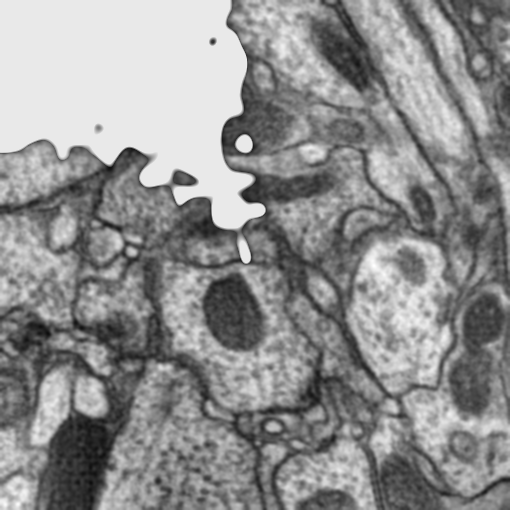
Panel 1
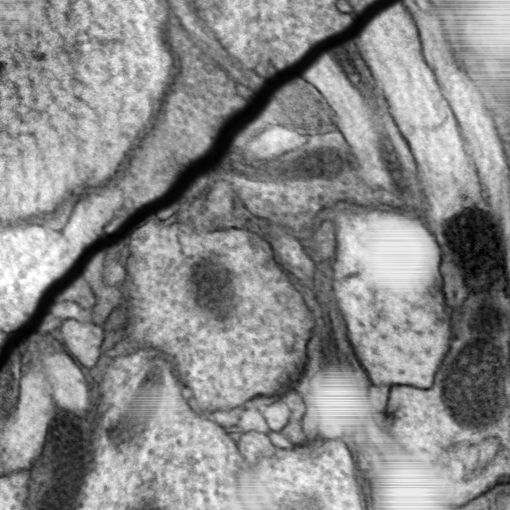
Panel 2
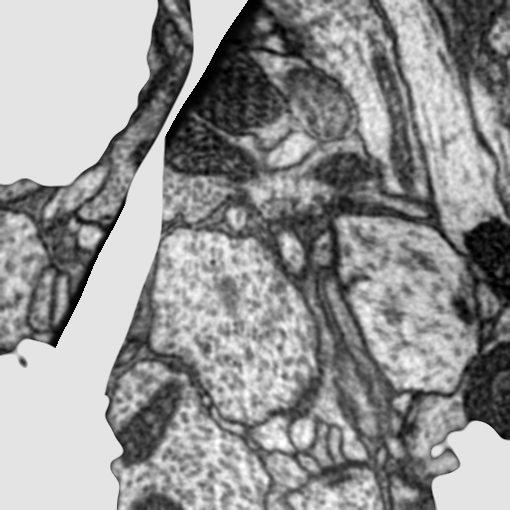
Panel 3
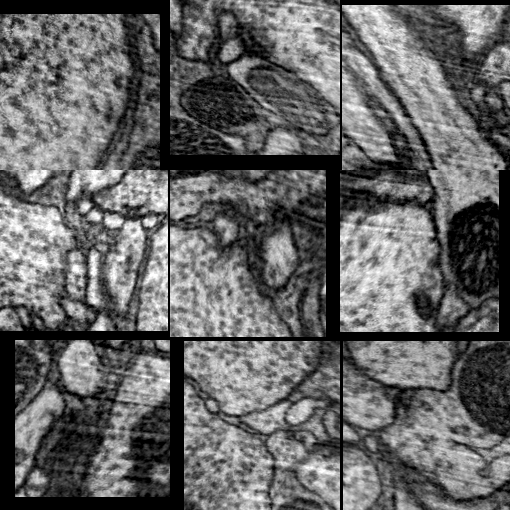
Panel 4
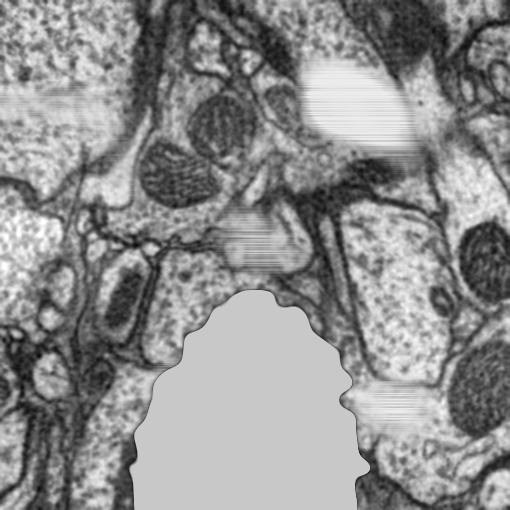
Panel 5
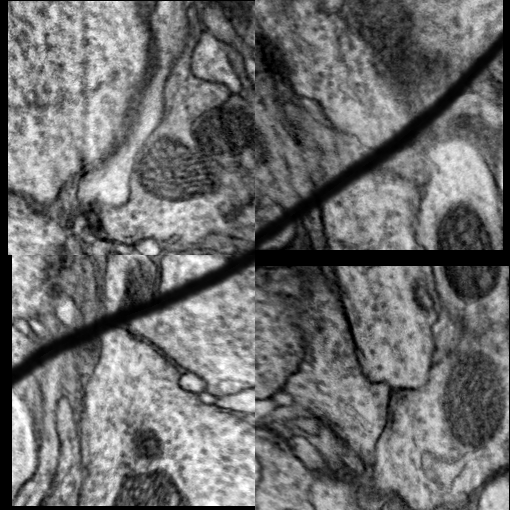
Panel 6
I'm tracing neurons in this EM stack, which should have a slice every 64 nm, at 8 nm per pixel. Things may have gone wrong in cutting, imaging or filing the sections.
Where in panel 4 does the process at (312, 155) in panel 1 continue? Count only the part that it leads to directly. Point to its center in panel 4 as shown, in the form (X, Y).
(285, 143)

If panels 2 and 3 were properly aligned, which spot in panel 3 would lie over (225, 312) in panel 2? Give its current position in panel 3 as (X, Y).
(241, 317)

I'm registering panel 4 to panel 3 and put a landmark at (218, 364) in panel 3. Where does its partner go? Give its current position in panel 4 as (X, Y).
(217, 371)

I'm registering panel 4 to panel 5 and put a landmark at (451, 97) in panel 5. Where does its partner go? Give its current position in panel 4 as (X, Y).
(463, 111)

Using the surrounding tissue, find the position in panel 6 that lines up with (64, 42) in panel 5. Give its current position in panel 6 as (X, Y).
(77, 44)

